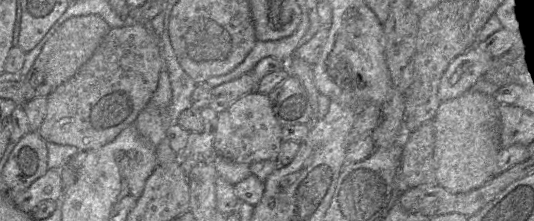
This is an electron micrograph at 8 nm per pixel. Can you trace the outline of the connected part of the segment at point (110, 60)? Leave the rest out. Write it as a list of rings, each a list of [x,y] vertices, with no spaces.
[[[129,22],[124,27],[110,28],[93,55],[69,80],[47,96],[46,114],[37,133],[46,141],[72,145],[79,150],[98,149],[113,141],[135,122],[155,93],[163,66],[159,37],[144,23]]]

